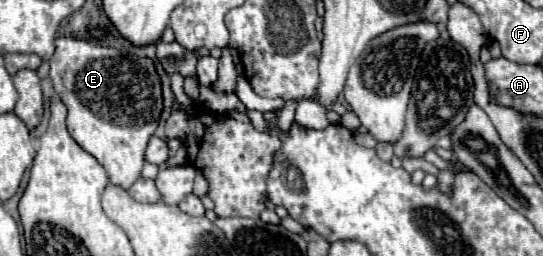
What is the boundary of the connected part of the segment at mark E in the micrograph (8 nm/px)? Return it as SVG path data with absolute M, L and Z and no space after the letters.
M73 37L55 39L55 53L49 59L53 89L67 107L69 135L91 153L115 185L127 189L137 181L145 165L145 147L157 129L163 109L161 81L153 61L129 61L117 49L99 47Z

